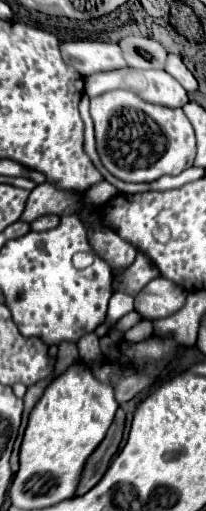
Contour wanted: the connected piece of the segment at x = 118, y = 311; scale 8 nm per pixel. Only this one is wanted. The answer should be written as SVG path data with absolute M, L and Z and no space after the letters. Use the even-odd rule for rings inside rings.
M113 292L111 300L109 300L107 320L105 320L101 326L97 326L97 330L95 330L95 332L99 334L99 338L105 336L107 330L109 330L121 316L129 314L131 310L133 310L133 298L131 298L129 294L125 294L125 292Z

